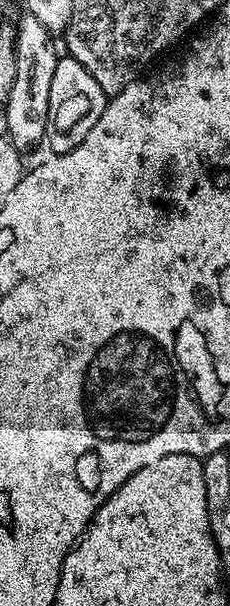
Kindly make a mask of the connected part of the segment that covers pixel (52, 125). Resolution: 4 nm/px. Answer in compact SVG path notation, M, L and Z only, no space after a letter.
M60 57L57 61L57 69L53 69L53 85L49 85L49 113L47 114L47 134L45 136L46 146L51 146L50 149L54 154L63 155L69 149L73 149L77 145L81 145L81 141L85 141L85 136L88 135L89 129L93 129L93 125L97 125L98 119L101 118L101 113L107 108L109 97L101 89L101 85L97 85L97 81L93 81L93 77L89 73L89 69L85 69L85 65L81 65L81 61L70 57Z

